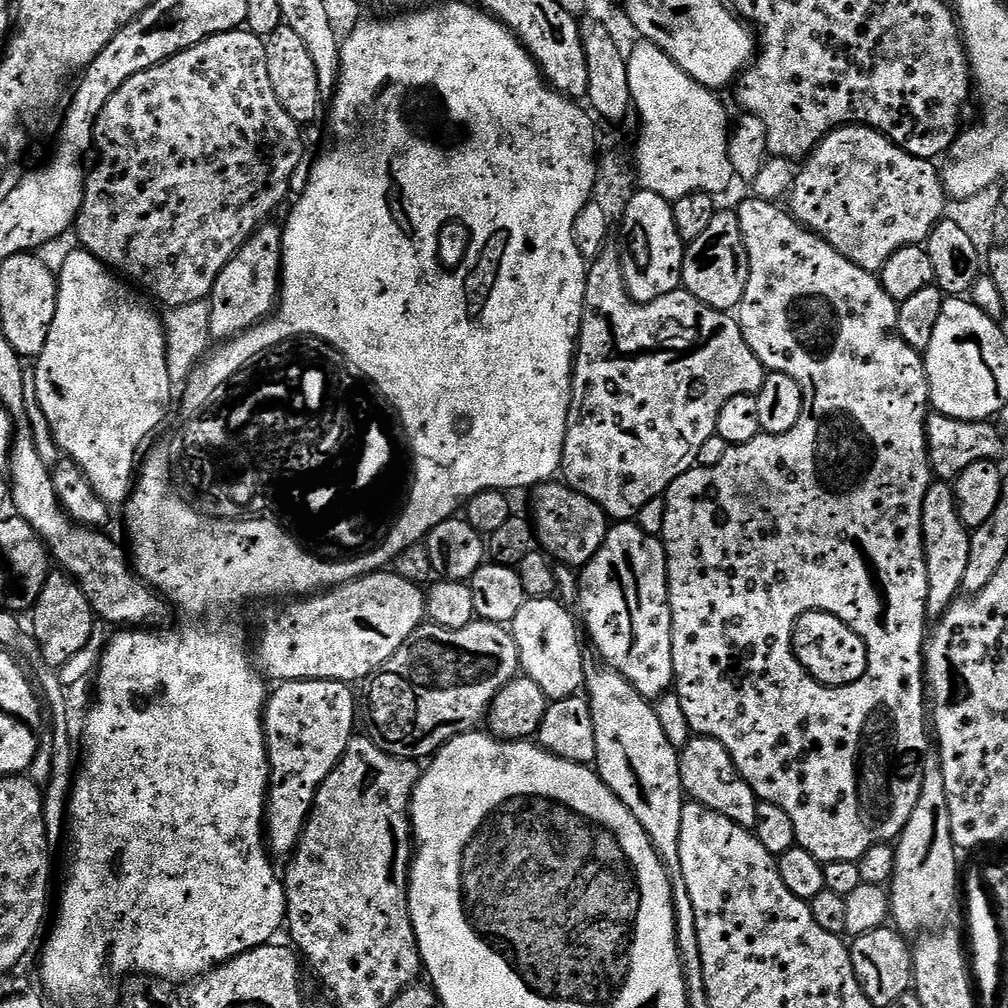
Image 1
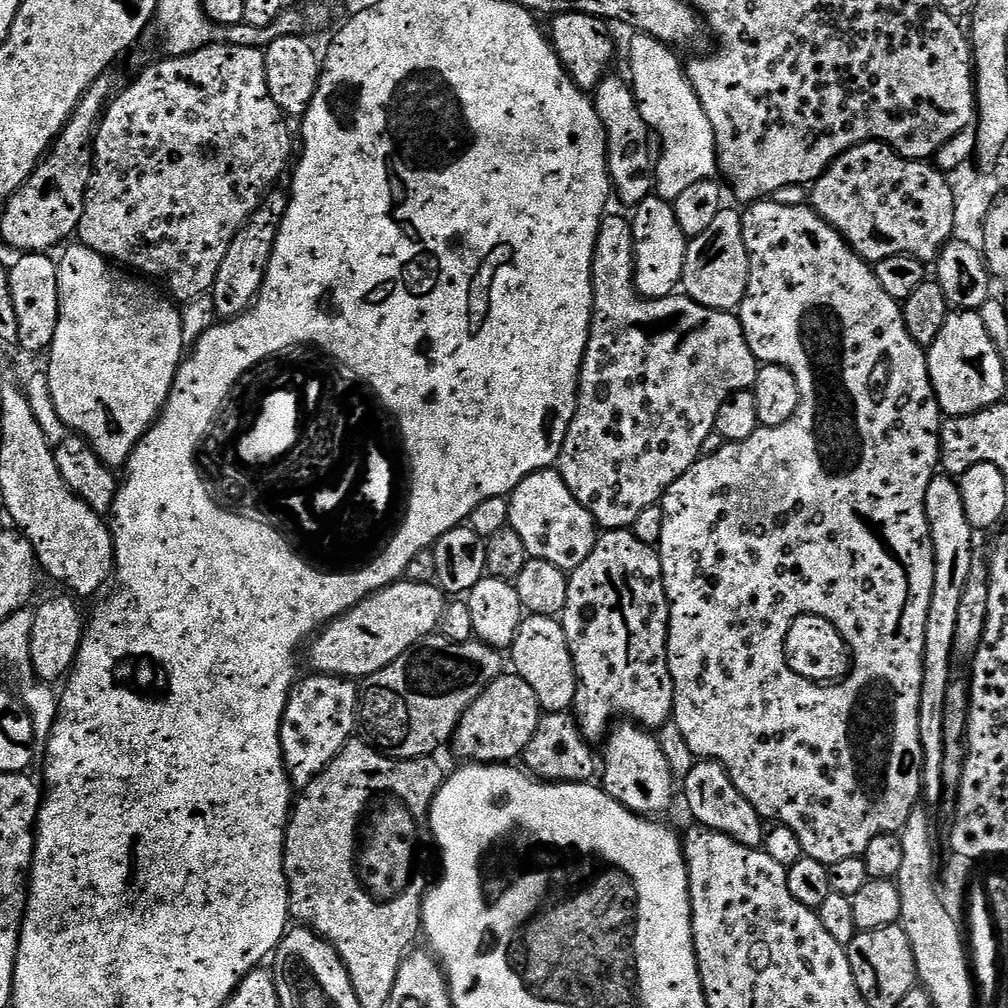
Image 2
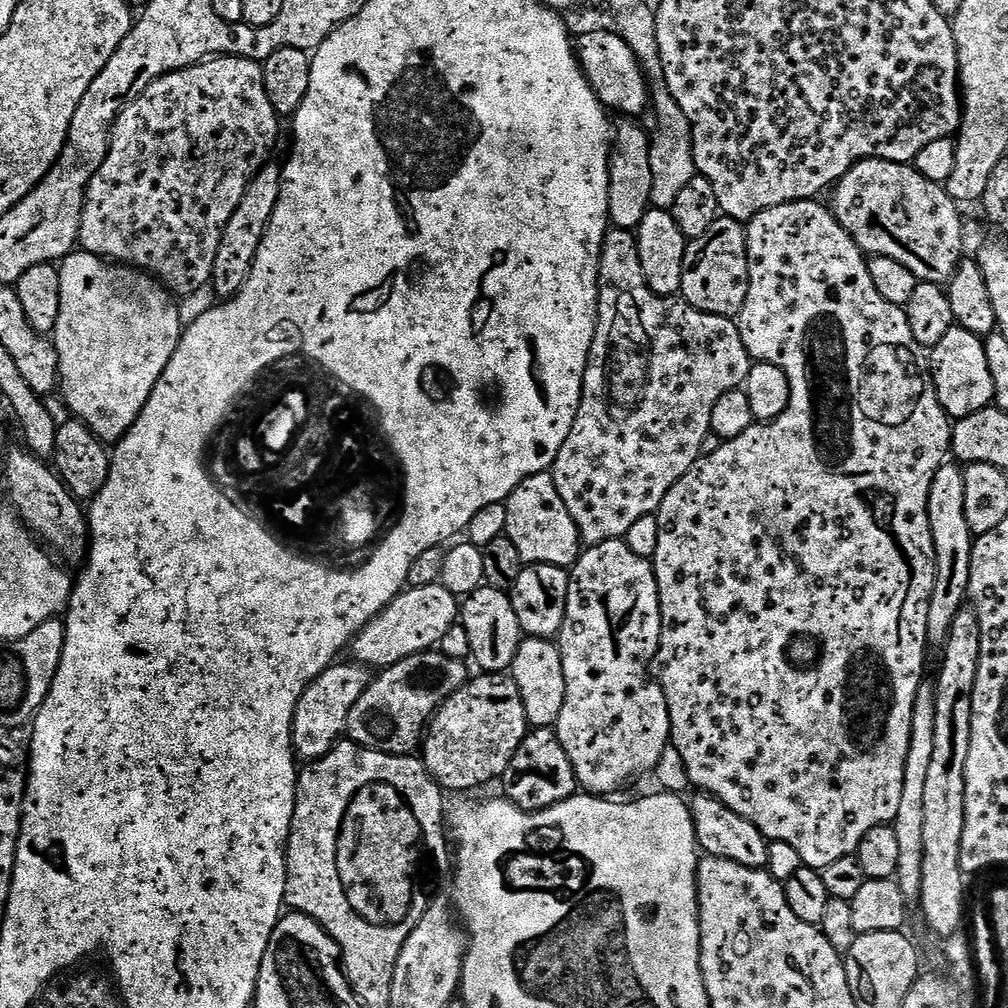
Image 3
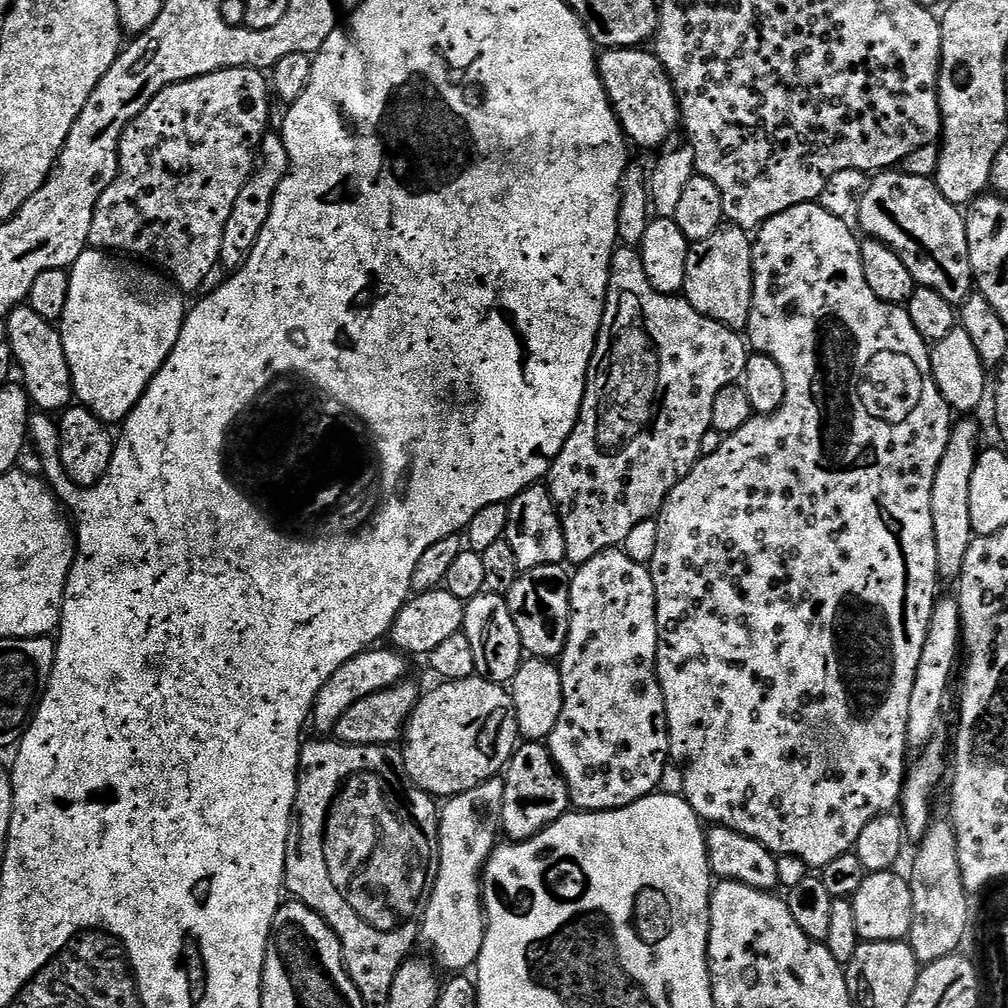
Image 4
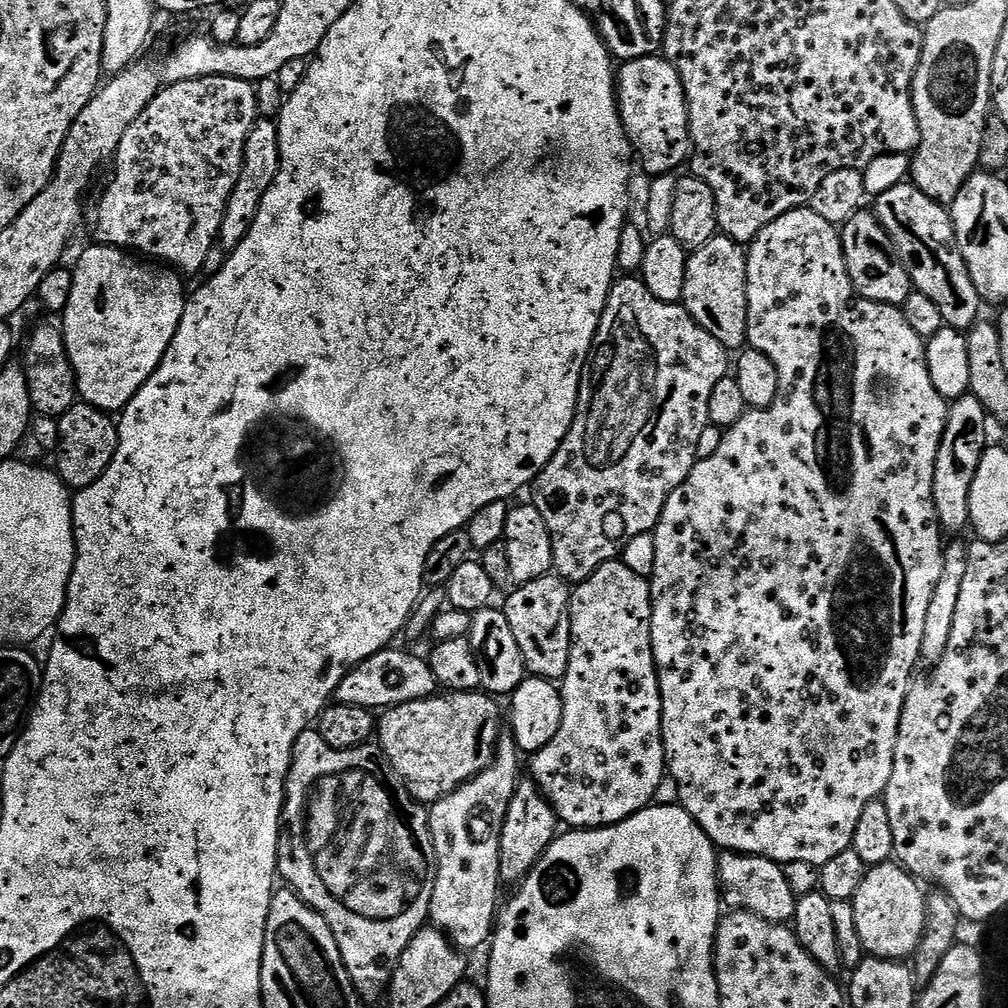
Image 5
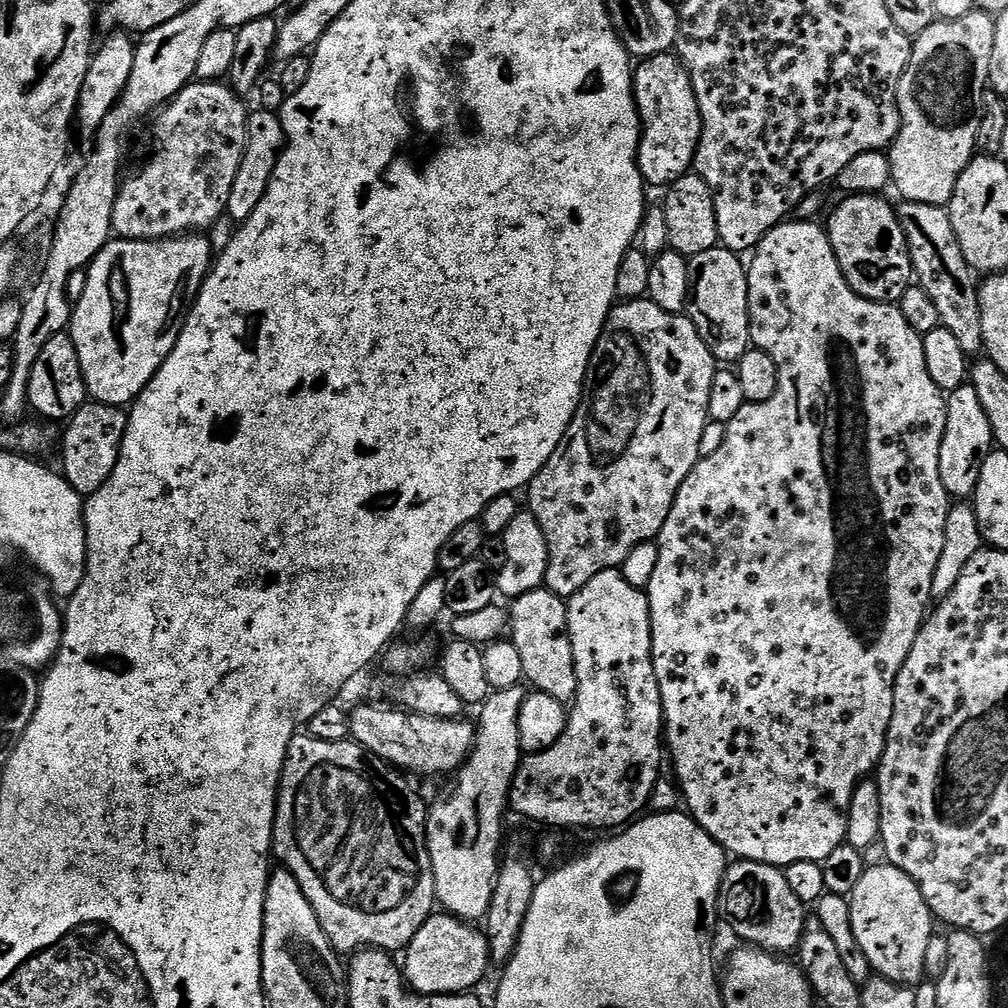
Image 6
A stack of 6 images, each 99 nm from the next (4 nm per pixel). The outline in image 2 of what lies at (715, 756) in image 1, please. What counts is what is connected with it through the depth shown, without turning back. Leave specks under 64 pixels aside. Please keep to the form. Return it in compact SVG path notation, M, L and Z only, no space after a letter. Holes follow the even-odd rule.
M697 759L690 774L682 779L684 800L688 803L688 812L695 823L702 828L709 828L718 834L726 834L734 838L742 846L760 848L764 842L765 821L760 819L758 810L738 794L738 788L729 774L716 760Z

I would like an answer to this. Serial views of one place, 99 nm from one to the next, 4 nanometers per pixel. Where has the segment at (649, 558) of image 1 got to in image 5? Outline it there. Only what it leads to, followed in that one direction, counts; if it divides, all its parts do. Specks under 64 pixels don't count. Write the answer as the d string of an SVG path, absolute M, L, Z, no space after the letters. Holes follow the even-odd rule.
M617 558L598 566L590 578L586 578L581 584L572 588L572 605L570 606L570 618L572 619L572 649L570 650L570 662L559 685L562 698L562 726L558 726L558 734L550 738L542 750L538 750L531 757L531 779L535 780L544 797L552 804L556 811L557 821L569 829L578 828L605 828L611 824L622 822L634 814L638 814L643 808L649 807L655 798L655 791L659 783L666 775L664 762L664 739L662 738L662 698L660 697L660 679L656 673L654 662L654 650L652 649L652 590L649 581L643 576L634 574L630 566L626 566L623 559Z

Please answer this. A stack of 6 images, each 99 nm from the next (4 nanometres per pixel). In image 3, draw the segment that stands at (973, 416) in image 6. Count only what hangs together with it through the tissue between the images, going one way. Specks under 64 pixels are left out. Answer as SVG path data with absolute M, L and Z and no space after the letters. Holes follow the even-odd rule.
M945 463L944 467L938 470L930 486L928 517L936 551L936 581L928 611L928 642L933 649L940 650L948 640L950 626L954 626L954 618L958 618L958 610L965 607L969 599L968 587L974 543L972 531L966 522L966 482L963 471L955 463Z

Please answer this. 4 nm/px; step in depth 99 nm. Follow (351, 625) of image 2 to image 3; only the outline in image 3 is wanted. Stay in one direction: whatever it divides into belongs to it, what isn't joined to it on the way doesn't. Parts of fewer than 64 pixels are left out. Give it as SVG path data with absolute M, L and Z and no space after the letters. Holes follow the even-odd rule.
M441 583L430 586L418 586L408 588L396 596L387 606L385 606L373 620L357 634L356 639L350 645L350 652L353 652L355 659L359 663L372 670L383 670L402 662L402 658L410 658L419 652L426 652L435 649L439 645L441 638L458 623L461 605L450 590L446 590Z

